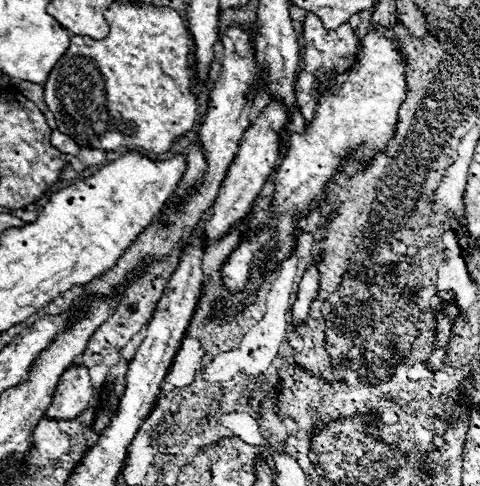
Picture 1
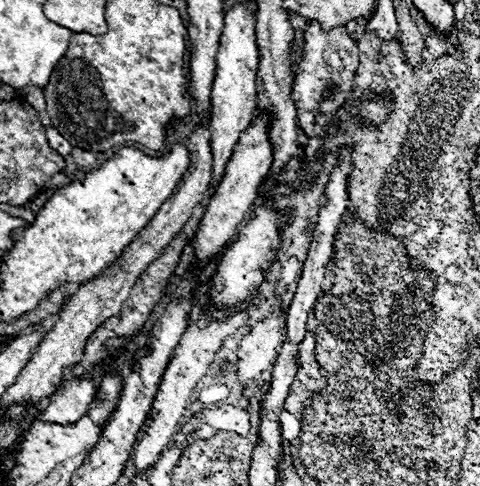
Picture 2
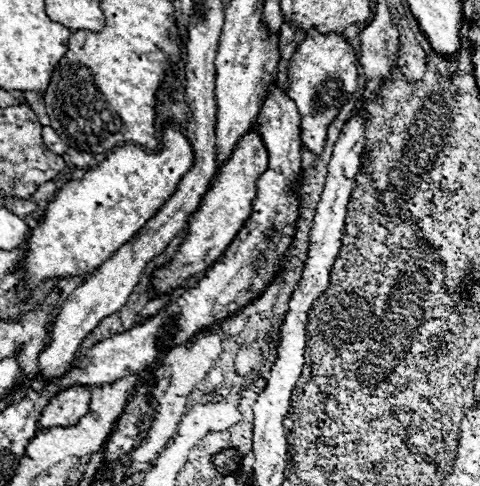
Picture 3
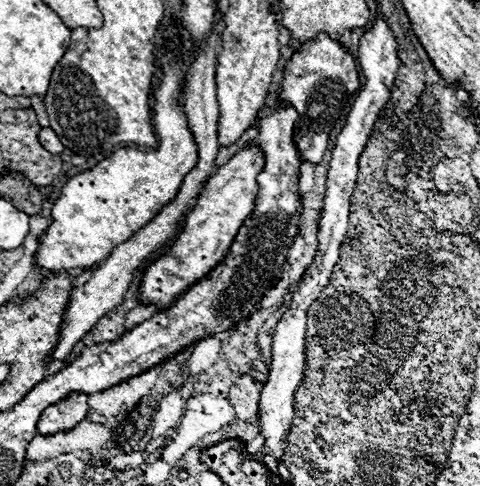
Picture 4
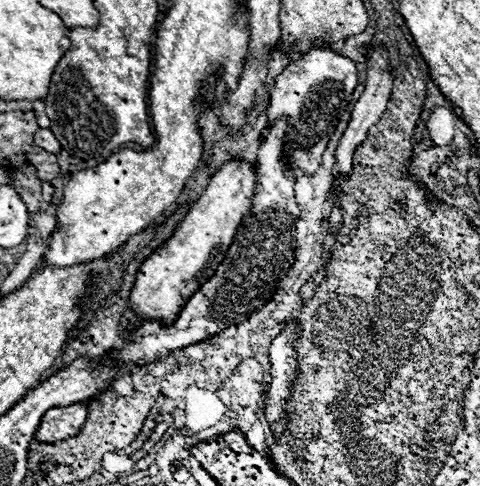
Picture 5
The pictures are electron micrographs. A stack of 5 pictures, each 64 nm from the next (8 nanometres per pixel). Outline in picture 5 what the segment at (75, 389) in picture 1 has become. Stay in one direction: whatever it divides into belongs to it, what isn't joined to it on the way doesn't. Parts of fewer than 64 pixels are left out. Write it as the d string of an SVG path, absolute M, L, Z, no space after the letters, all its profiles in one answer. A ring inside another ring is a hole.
M80 400L80 404L70 404L68 408L52 408L44 414L44 420L40 422L40 428L36 430L36 438L40 442L54 444L58 440L66 440L70 436L76 436L86 420L86 402Z

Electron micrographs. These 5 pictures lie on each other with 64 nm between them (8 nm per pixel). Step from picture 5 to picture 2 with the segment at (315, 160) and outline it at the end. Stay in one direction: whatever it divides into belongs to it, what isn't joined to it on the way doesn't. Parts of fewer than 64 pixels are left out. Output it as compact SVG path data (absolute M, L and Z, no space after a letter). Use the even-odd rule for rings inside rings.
M310 20L304 30L304 50L302 60L296 68L296 78L292 86L292 98L298 108L298 120L308 138L324 134L330 116L344 104L352 92L352 80L358 68L358 46L346 28L322 30L320 22Z

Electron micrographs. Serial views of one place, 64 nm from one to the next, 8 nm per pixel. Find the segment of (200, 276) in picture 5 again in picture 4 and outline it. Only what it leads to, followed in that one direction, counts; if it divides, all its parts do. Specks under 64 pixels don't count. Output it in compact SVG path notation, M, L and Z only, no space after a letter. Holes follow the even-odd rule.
M258 146L238 150L224 166L216 168L216 174L202 188L194 208L186 214L178 240L172 244L166 256L154 260L144 270L138 296L142 304L160 304L162 308L168 308L174 302L174 296L186 292L224 258L240 230L240 224L244 224L254 208L254 196L258 192L256 176L262 172L262 168L264 156Z

